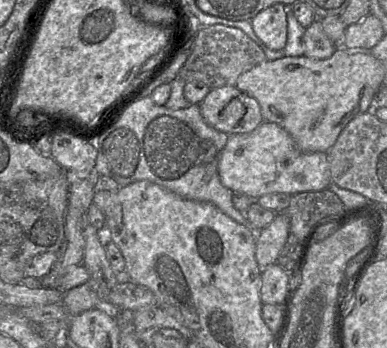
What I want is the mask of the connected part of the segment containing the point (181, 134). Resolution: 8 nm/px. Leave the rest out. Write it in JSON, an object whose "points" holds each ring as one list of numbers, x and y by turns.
{"points":[[159,116,152,120,143,137,143,149,151,170,162,179,177,179,196,164,200,140,184,122,170,117]]}

